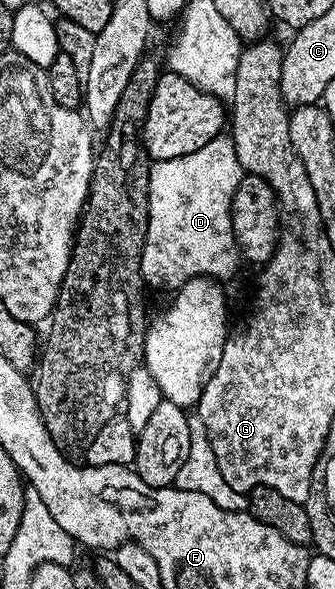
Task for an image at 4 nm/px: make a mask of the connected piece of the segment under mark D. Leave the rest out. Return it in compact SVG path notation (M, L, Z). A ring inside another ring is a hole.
M220 135L214 137L209 143L205 143L205 147L201 147L198 151L193 151L193 155L181 155L177 159L165 159L158 162L157 165L157 197L159 193L159 213L155 207L148 208L147 224L151 226L146 230L147 238L145 239L145 247L141 255L141 267L139 273L142 275L144 282L148 286L151 285L171 285L170 287L178 287L184 285L186 281L193 277L210 277L212 279L224 279L223 277L231 277L235 273L235 268L241 265L241 254L239 252L239 244L235 242L235 232L233 231L233 223L231 222L231 200L237 191L237 187L241 183L241 179L245 176L241 163L235 154L235 144L231 141L230 136ZM159 221L159 229L154 229L154 225Z

